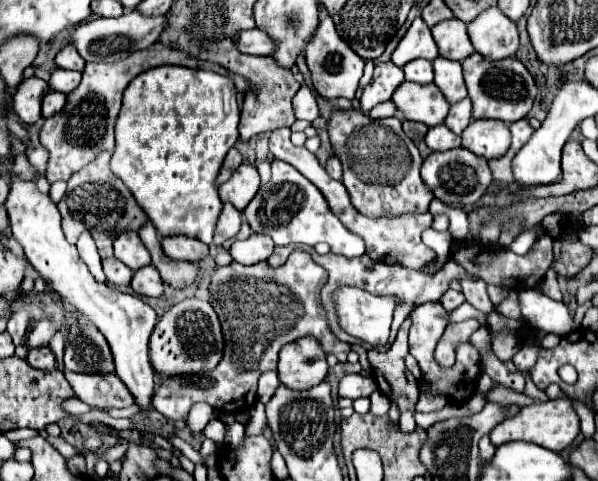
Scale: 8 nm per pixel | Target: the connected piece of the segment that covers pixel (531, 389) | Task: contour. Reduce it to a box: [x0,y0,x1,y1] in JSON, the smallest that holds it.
[521,372,549,402]

